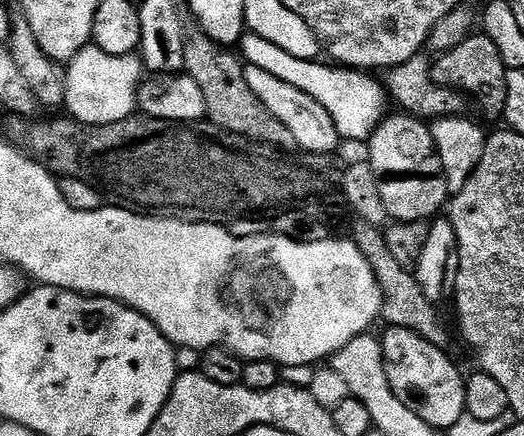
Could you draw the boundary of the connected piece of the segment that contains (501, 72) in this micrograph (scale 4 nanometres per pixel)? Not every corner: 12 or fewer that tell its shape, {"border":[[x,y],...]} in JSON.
{"border":[[472,33],[431,62],[431,78],[502,119],[507,65]]}

